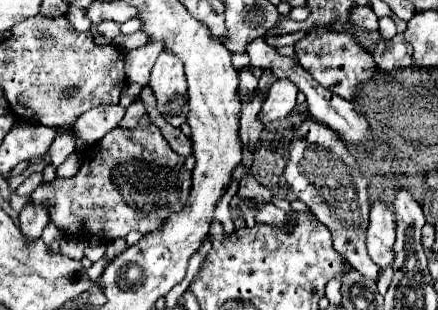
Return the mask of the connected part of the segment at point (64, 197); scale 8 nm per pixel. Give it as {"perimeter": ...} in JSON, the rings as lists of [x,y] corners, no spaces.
{"perimeter":[[[143,115],[135,131],[117,127],[95,147],[89,147],[81,157],[77,175],[41,183],[31,193],[31,201],[47,207],[49,221],[61,233],[79,239],[95,235],[111,241],[125,237],[131,231],[147,235],[163,229],[169,213],[183,211],[189,191],[191,171],[185,169],[181,155],[177,155],[163,139],[159,127]]]}

